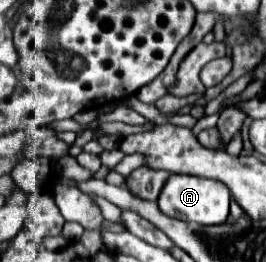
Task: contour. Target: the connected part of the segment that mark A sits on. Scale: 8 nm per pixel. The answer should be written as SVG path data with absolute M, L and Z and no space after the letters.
M170 175L164 183L158 207L176 219L188 219L196 221L200 225L220 225L228 219L228 207L230 207L230 191L220 181L210 181L204 177L192 177L192 175Z

